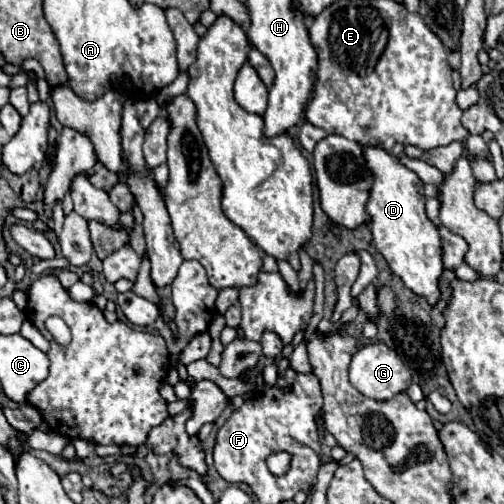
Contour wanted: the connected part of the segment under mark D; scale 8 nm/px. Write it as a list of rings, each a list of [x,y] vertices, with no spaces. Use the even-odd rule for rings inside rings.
[[[366,147],[366,163],[374,175],[374,187],[366,205],[366,211],[372,217],[370,229],[374,243],[388,261],[390,269],[404,281],[404,285],[418,297],[424,297],[428,305],[436,305],[442,297],[442,235],[438,225],[426,215],[424,183],[414,171],[400,165],[398,159],[384,149]]]

